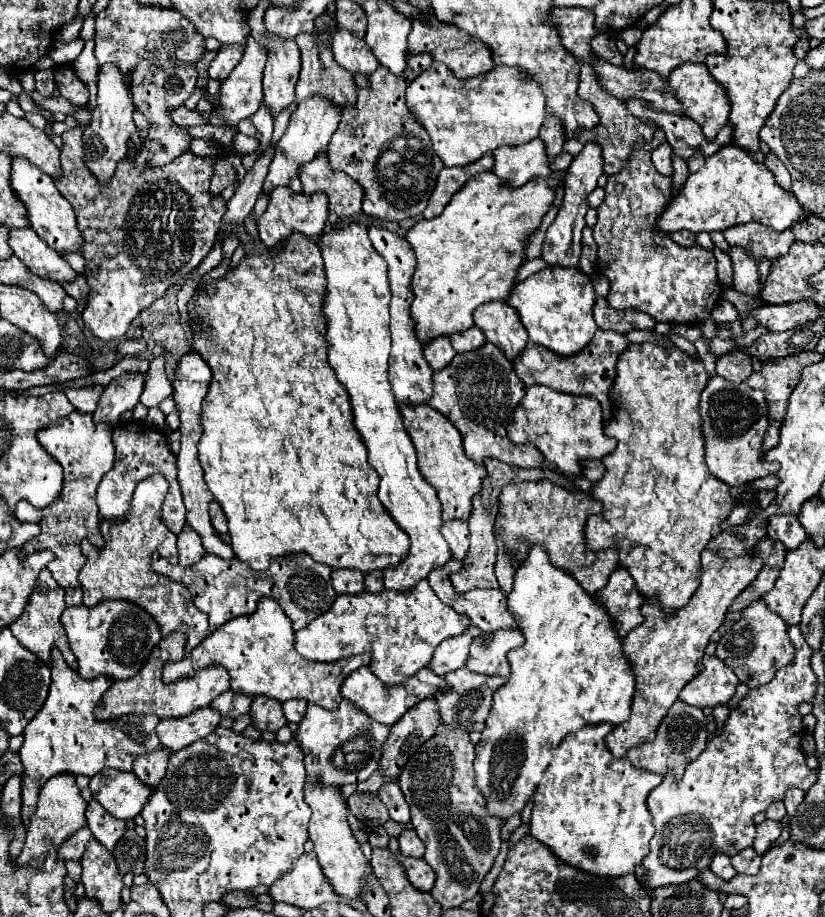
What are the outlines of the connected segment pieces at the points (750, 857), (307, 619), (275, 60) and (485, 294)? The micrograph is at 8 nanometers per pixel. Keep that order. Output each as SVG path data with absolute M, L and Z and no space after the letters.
M746 848L732 856L732 866L738 874L758 874L760 870L760 856L754 852L754 848Z
M154 552L152 570L170 580L186 584L186 588L192 594L194 606L208 616L210 632L220 628L232 618L252 614L256 610L256 604L262 598L274 598L282 606L286 616L292 620L292 630L298 632L306 628L314 618L330 610L332 602L338 596L330 582L332 570L326 564L314 562L306 552L296 552L296 554L282 556L282 558L274 558L266 572L254 572L246 562L240 562L240 560L228 562L214 554L206 554L192 568L182 568L180 564L174 566L168 560L164 560L158 552Z
M266 38L264 40L266 48L270 48L268 52L268 62L266 62L266 68L264 68L264 106L270 110L272 118L276 118L282 110L290 108L290 104L294 104L294 86L298 82L298 74L300 74L300 52L298 52L298 46L294 40L278 40L278 38Z
M482 172L452 196L440 216L420 220L408 230L406 240L418 260L412 276L414 300L410 304L410 312L416 324L416 336L422 344L428 344L430 340L440 336L452 336L456 332L468 330L472 326L472 312L476 310L476 306L490 300L508 298L516 272L524 258L524 244L540 226L542 216L548 212L554 200L554 188L562 178L564 172L552 172L550 178L536 178L536 182L530 180L520 188L506 188L494 176L494 172Z

